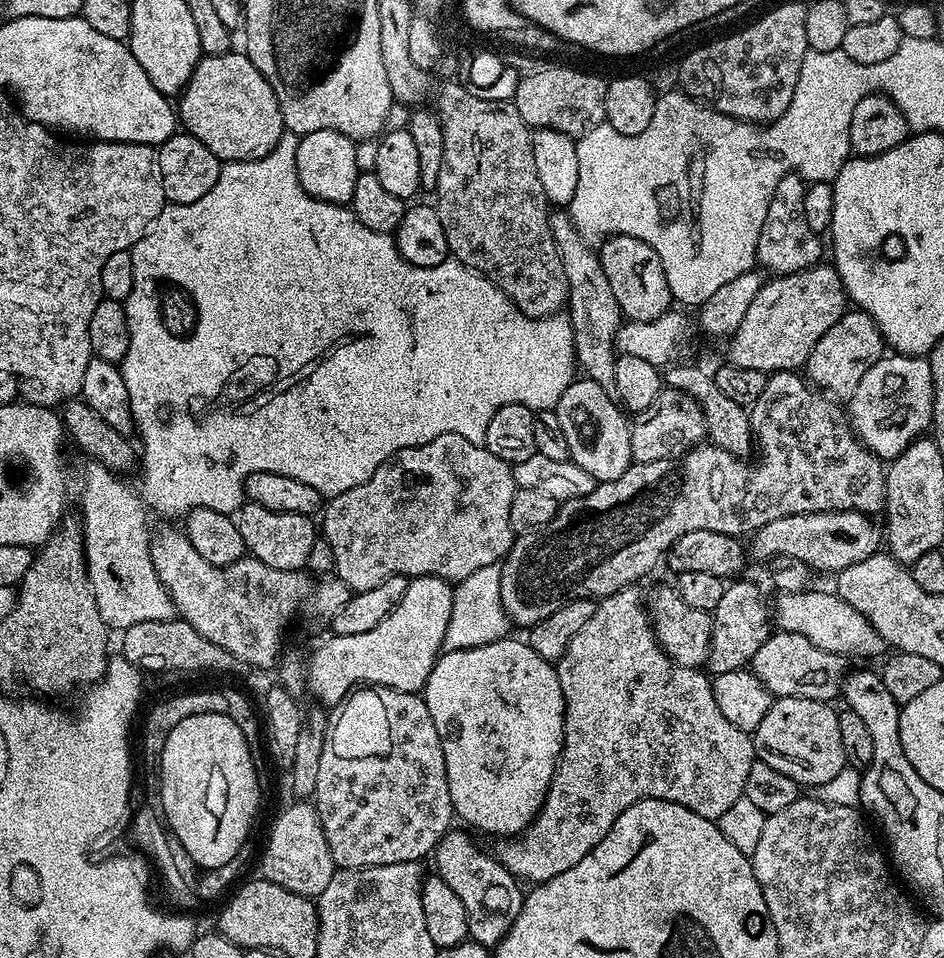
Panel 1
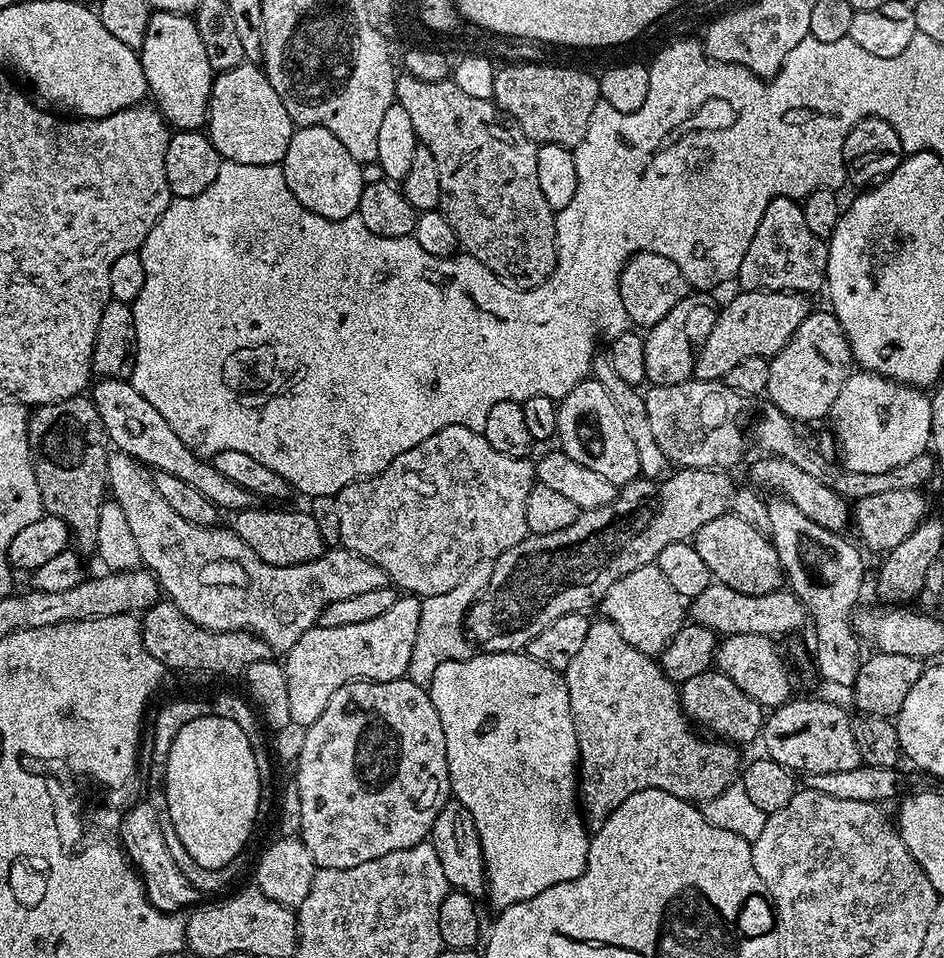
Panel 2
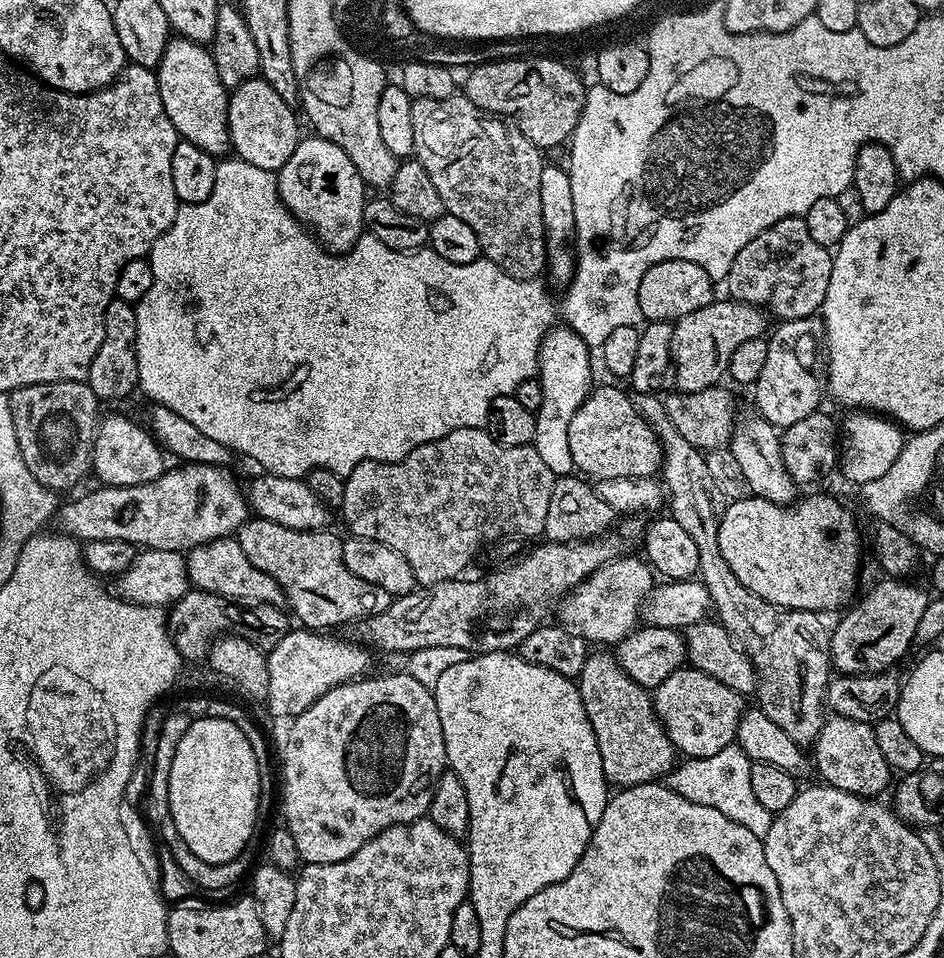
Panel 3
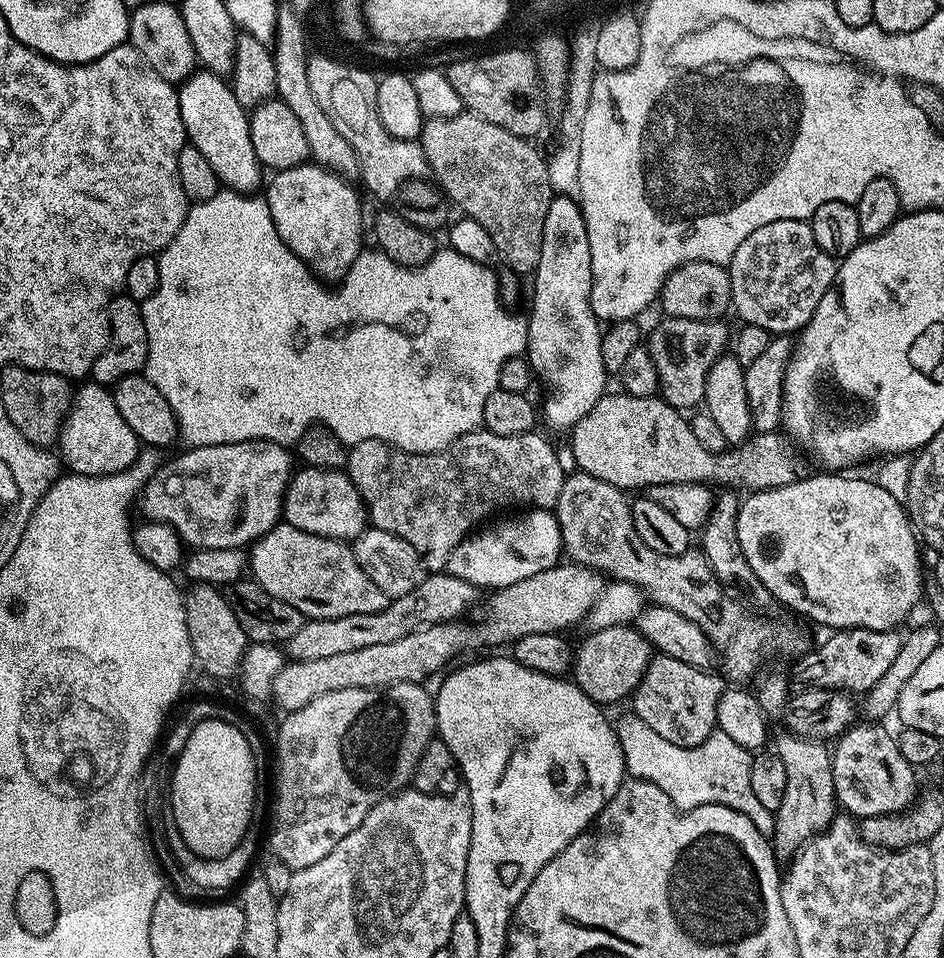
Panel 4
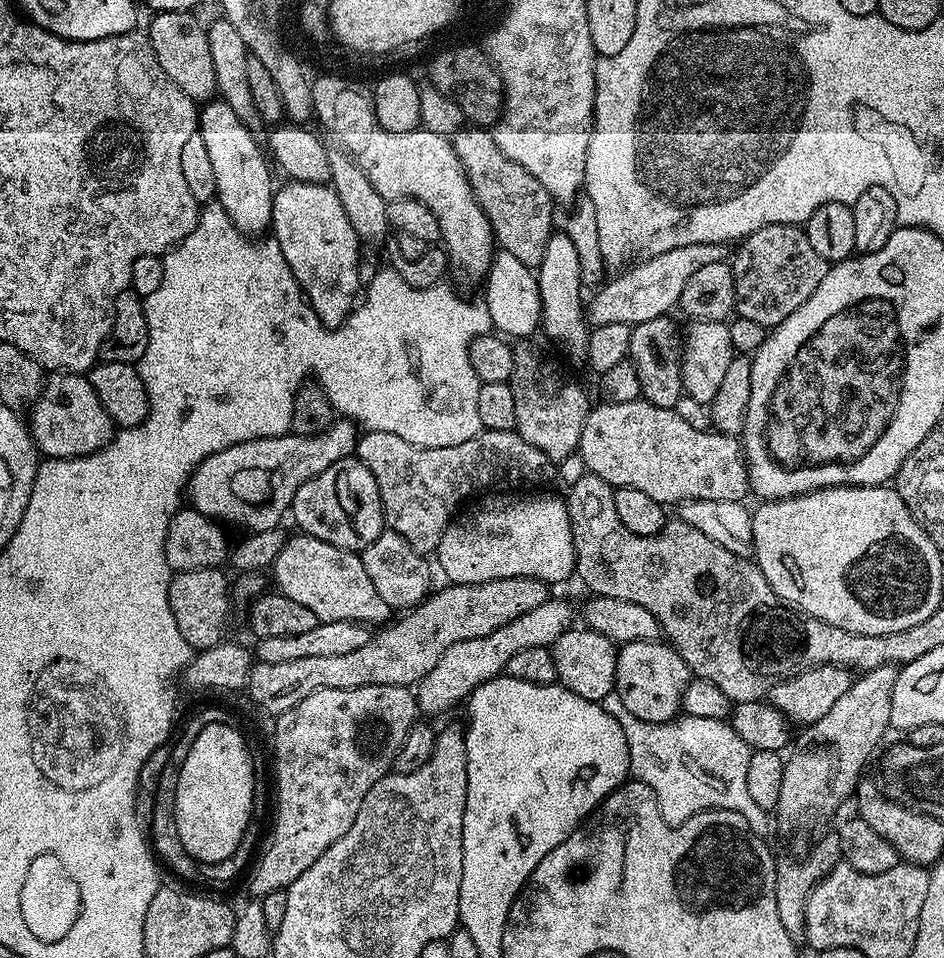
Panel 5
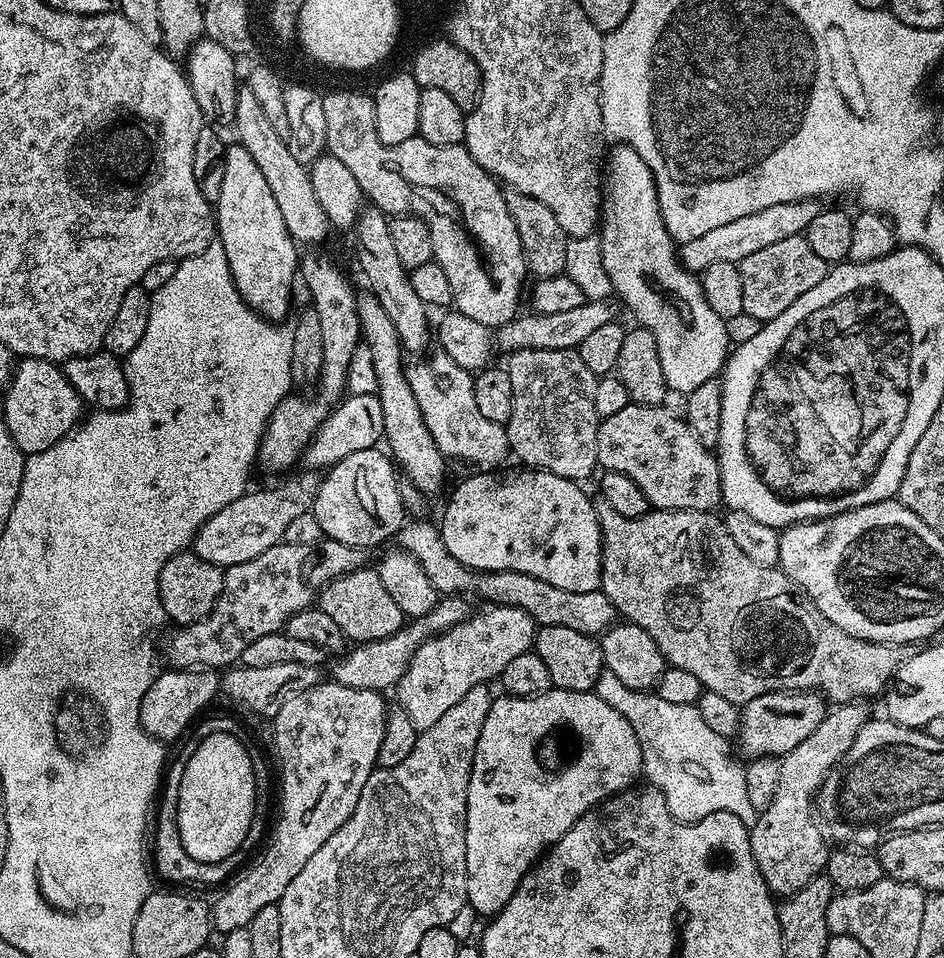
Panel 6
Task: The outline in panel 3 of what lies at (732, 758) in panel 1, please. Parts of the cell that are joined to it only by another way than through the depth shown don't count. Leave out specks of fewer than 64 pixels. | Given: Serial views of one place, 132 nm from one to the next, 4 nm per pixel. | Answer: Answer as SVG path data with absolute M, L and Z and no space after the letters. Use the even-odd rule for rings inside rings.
M593 651L586 658L578 687L586 718L598 744L604 779L617 789L659 781L673 771L672 759L678 752L656 715L653 693L632 680L619 659L608 653L611 651L602 651L606 652Z

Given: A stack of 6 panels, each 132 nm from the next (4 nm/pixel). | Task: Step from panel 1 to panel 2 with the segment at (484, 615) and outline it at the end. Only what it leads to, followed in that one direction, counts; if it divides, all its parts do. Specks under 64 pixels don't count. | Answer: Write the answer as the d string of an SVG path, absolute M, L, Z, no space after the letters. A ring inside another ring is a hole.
M483 560L471 568L464 580L452 591L444 594L423 597L420 604L420 624L422 635L416 640L410 666L406 673L407 679L423 688L431 687L434 671L446 661L468 660L474 654L474 644L467 634L465 625L467 614L476 604L480 595L488 590L493 561Z

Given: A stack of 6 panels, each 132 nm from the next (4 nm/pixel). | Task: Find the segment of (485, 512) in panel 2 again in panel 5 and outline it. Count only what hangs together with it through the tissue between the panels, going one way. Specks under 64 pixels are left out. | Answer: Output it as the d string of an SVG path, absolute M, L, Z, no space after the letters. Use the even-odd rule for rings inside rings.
M482 430L474 438L470 438L470 442L458 442L458 446L441 448L414 446L406 442L406 438L398 438L398 434L365 431L357 439L354 456L374 476L385 525L406 538L406 542L410 542L410 546L421 554L435 553L442 534L461 511L460 503L467 496L472 496L483 488L496 488L507 480L513 480L516 484L544 484L554 476L554 462L550 457L542 454L538 446L526 442L526 438L522 438L515 430Z

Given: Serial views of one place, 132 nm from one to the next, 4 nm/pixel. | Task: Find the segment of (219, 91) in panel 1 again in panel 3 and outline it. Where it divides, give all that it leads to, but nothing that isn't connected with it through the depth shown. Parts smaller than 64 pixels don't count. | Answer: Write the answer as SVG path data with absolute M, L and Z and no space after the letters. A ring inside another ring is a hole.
M260 79L246 80L231 89L228 97L228 139L231 151L239 159L262 170L279 173L290 154L294 154L300 145L302 133L291 106L280 97L281 89L268 80Z

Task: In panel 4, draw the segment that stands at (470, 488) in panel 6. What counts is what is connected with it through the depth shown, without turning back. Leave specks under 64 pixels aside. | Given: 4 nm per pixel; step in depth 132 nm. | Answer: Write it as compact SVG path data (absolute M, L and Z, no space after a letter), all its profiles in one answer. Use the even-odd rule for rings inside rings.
M528 510L517 516L520 516L517 520L508 520L497 528L473 531L448 559L447 571L476 585L477 589L497 590L556 567L562 556L562 545L555 515L548 510Z

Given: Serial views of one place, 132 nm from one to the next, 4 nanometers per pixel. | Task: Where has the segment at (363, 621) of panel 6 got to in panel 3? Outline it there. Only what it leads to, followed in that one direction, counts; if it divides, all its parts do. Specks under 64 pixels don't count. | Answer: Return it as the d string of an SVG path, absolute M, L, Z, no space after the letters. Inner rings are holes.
M251 518L238 528L238 539L246 558L254 562L260 570L273 576L283 587L287 603L292 603L296 616L303 627L308 630L336 630L339 624L348 624L351 620L367 621L373 616L382 614L393 602L394 597L382 586L374 586L374 582L366 582L350 574L346 570L343 555L332 556L332 536L328 530L313 530L311 528L291 528L278 526L278 522Z

